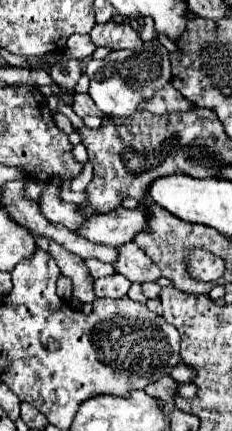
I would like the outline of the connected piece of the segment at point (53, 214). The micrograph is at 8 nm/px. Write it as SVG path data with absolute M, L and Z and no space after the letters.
M49 183L41 201L39 201L41 213L51 221L51 223L59 223L65 225L71 231L77 231L77 227L81 227L81 223L85 223L85 215L81 215L79 207L75 203L67 203L61 201L57 195L57 185Z

